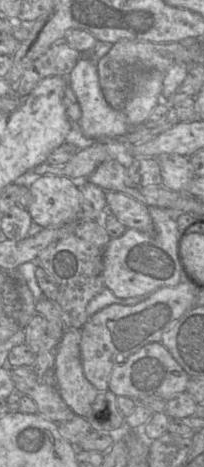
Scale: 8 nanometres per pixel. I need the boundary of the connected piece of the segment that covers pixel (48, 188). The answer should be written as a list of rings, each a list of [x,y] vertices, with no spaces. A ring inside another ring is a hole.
[[[41,176],[28,188],[31,203],[27,211],[34,223],[49,228],[79,220],[81,193],[77,181],[65,176]]]

